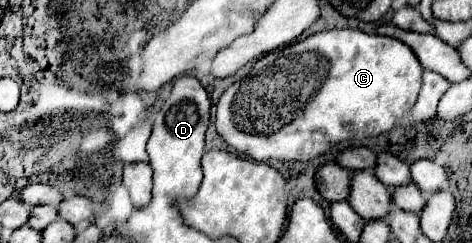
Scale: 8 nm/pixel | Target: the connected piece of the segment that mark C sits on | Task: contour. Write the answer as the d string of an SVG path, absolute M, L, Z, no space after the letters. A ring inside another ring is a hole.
M329 30L329 32L319 32L319 34L313 34L301 42L295 42L295 44L289 44L285 46L283 50L277 50L277 52L271 52L263 58L259 58L251 72L231 84L223 96L219 98L217 102L217 116L215 116L215 126L217 126L217 132L223 136L223 140L233 146L237 152L241 154L247 154L251 156L253 160L269 160L269 158L277 158L277 160L311 160L327 150L331 150L333 146L337 146L339 142L343 140L363 140L363 138L371 138L371 136L379 136L379 134L385 134L389 130L393 130L397 126L397 120L407 114L415 100L417 100L417 94L419 94L419 88L421 88L421 74L423 74L423 68L419 64L419 60L415 60L415 54L411 52L411 48L407 44L403 44L401 40L395 40L395 38L387 38L387 36L379 36L379 34L367 34L367 32L361 32L361 30Z

